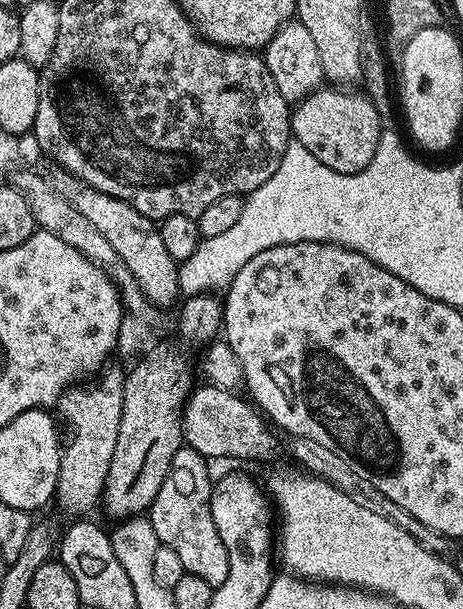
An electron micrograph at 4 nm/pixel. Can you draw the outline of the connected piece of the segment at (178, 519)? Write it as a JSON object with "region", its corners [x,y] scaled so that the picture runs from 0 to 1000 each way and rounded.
{"region":[[[391,732],[376,745],[376,759],[367,759],[350,805],[341,805],[333,818],[324,852],[333,877],[341,877],[348,893],[384,908],[397,938],[454,956],[462,967],[488,956],[488,943],[497,943],[497,916],[488,910],[488,897],[479,897],[479,883],[471,883],[462,844],[454,844],[462,782],[449,777],[449,767],[454,762],[445,750],[417,736]]]}

